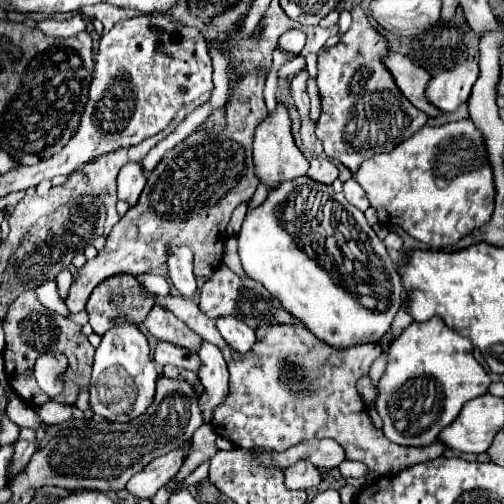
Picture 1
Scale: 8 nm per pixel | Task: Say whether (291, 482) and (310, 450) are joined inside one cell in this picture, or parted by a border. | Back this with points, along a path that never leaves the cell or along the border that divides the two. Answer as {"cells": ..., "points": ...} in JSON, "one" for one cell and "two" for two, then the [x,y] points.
{"cells":"two","points":[[283,471],[288,466],[291,466],[292,464],[295,464],[299,461],[310,461],[314,466],[316,466],[316,468],[321,469]]}

